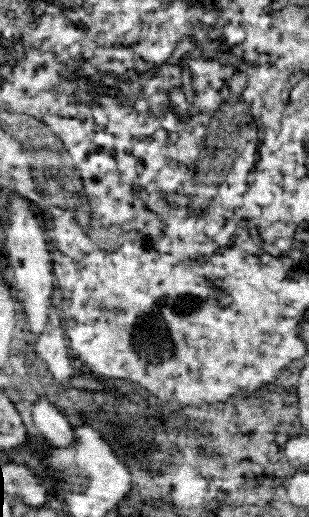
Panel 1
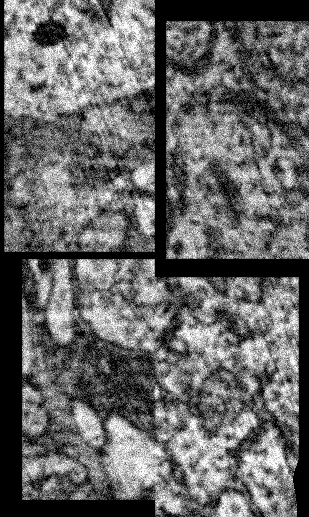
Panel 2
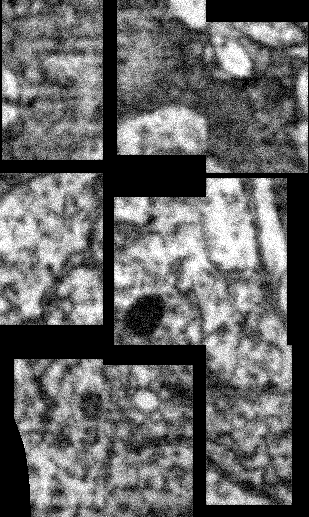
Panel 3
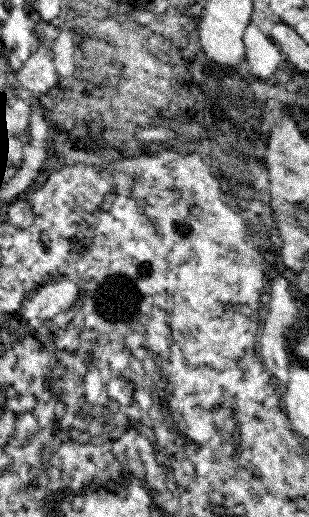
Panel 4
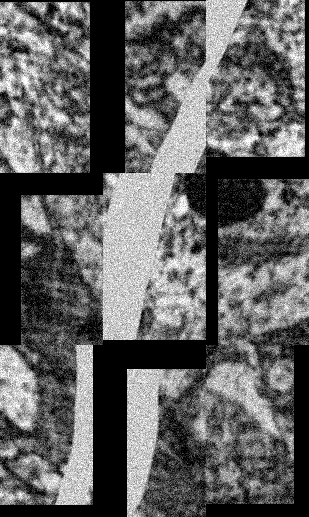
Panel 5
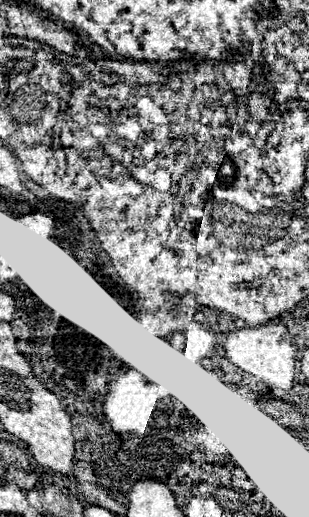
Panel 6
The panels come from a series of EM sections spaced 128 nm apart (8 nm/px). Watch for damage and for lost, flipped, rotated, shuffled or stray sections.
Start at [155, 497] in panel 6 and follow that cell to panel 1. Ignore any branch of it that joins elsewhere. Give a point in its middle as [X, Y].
[91, 477]

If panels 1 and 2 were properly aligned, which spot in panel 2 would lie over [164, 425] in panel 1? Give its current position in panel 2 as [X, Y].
[22, 154]

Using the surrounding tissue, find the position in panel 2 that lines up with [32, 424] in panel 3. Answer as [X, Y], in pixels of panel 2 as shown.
[283, 379]

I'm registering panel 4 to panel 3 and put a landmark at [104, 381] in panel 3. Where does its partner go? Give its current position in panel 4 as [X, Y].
[87, 353]

